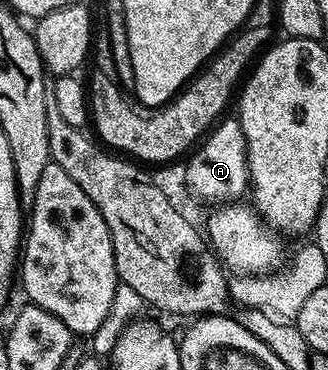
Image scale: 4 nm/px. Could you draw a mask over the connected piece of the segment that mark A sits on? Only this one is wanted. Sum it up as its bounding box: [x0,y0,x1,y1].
[185,118,249,206]

